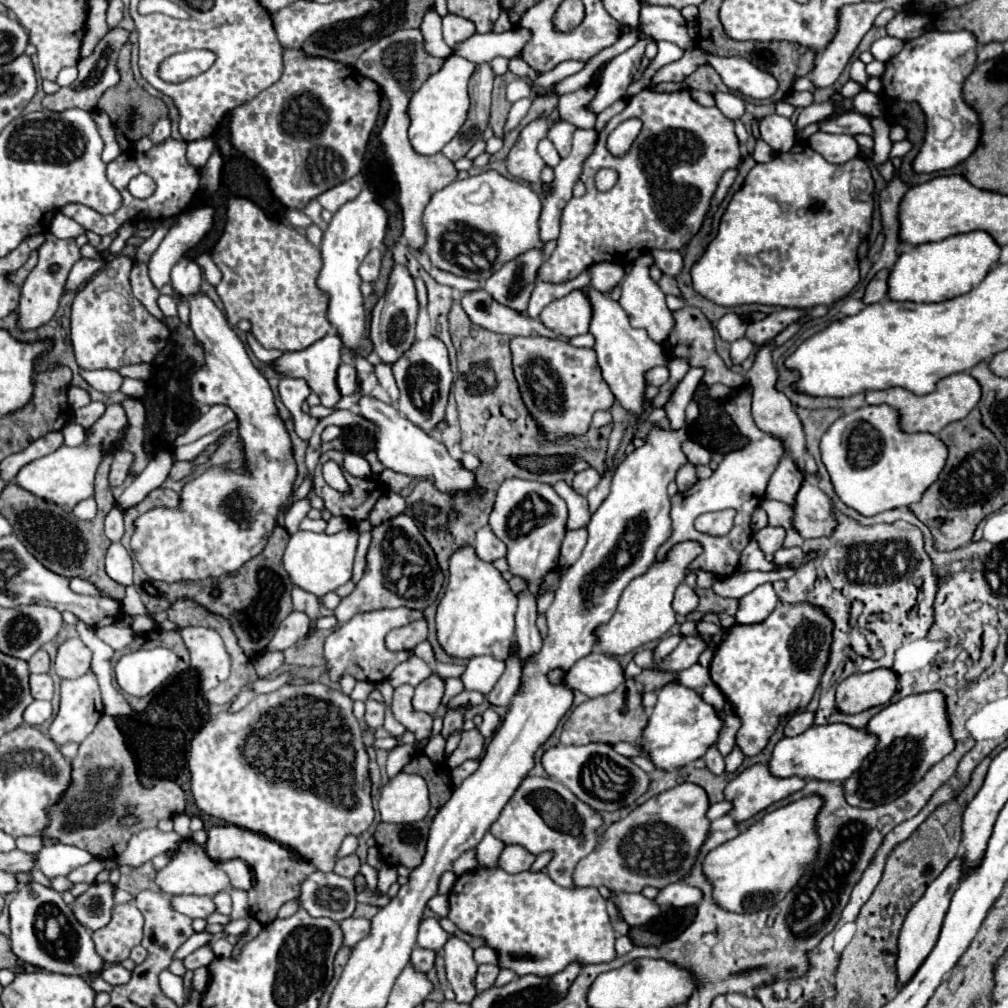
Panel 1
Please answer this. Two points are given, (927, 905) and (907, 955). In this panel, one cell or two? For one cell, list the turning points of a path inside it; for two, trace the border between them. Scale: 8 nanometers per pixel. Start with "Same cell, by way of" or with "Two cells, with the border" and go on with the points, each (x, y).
Same cell, by way of (918, 931)

